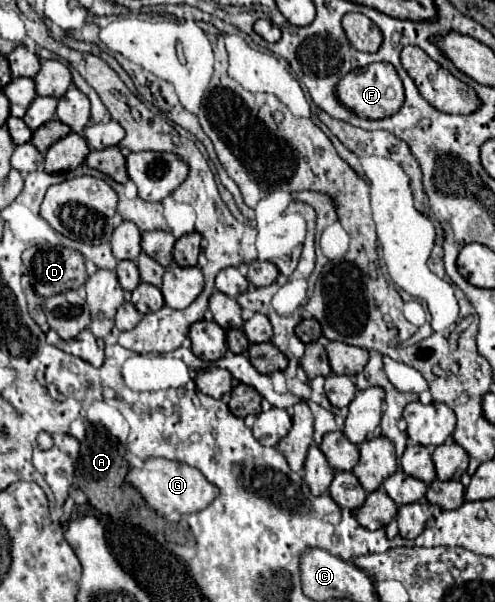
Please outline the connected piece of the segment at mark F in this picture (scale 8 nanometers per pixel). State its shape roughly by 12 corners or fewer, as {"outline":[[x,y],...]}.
{"outline":[[390,63],[338,81],[338,101],[364,119],[400,111],[404,87]]}

